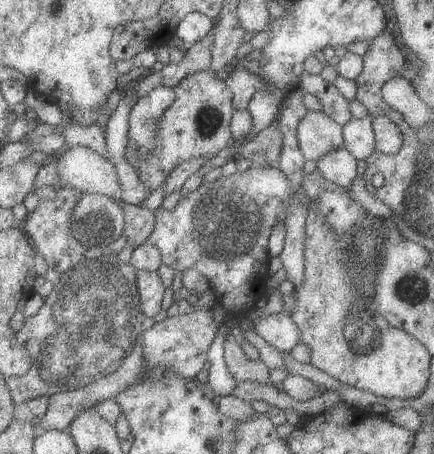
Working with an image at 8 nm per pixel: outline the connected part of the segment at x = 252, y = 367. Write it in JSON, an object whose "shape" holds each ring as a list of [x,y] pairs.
{"shape":[[[230,331],[225,340],[225,357],[230,367],[230,372],[242,382],[257,382],[270,384],[269,366],[263,360],[251,360],[242,348],[234,334]]]}

